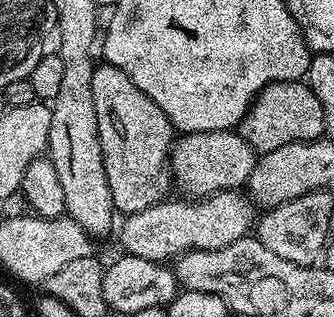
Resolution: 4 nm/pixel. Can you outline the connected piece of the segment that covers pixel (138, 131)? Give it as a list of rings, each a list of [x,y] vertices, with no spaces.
[[[107,64],[95,67],[93,94],[102,164],[115,209],[127,216],[165,201],[169,197],[168,189],[171,191],[174,186],[170,169],[174,127],[166,112],[162,112],[162,108],[158,108],[158,104],[126,76],[126,72]]]

